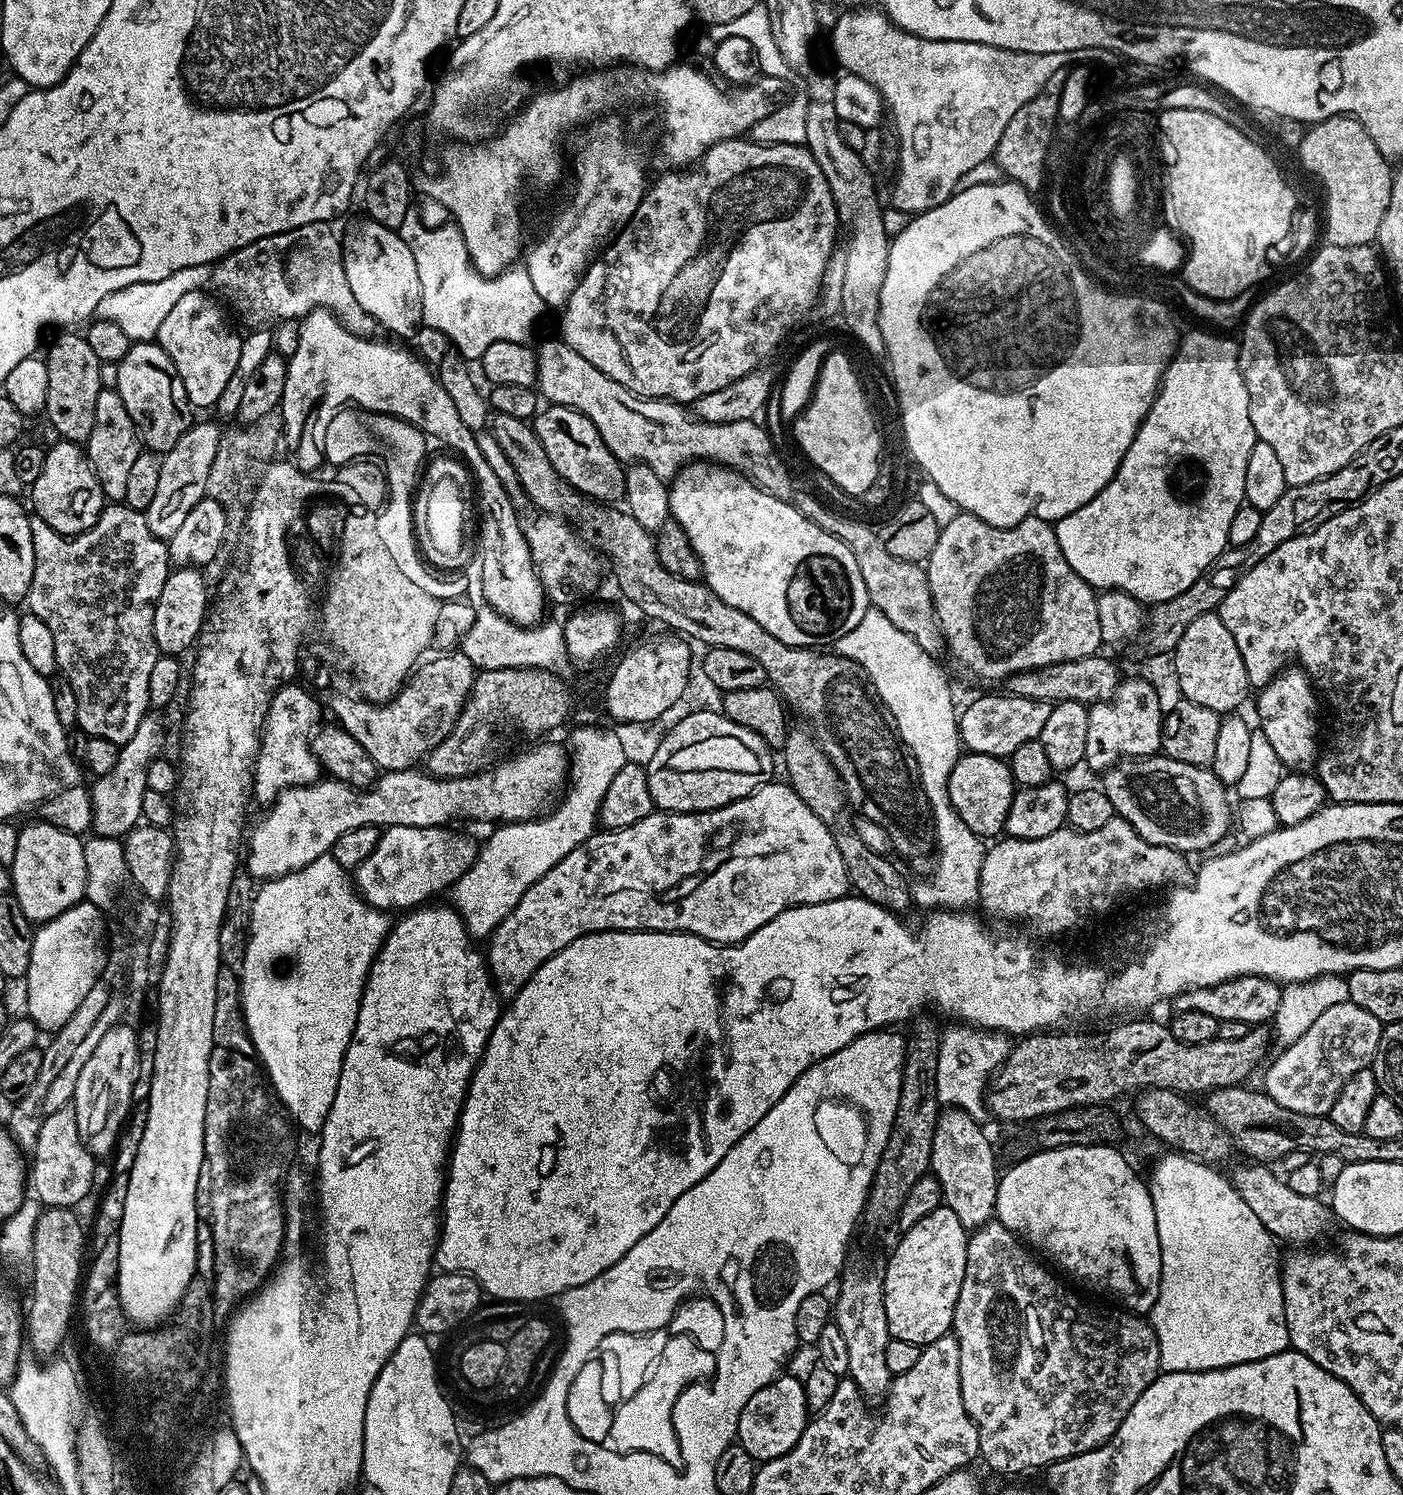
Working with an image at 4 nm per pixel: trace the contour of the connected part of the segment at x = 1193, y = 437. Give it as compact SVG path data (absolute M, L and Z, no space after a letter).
M1200 332L1197 336L1188 336L1179 341L1178 351L1168 361L1168 368L1164 372L1164 378L1156 401L1152 409L1142 423L1130 450L1126 450L1126 458L1118 466L1114 478L1104 489L1086 506L1066 514L1061 520L1055 521L1054 527L1058 546L1062 546L1062 554L1066 562L1077 572L1087 584L1096 590L1115 590L1130 594L1136 600L1148 606L1155 606L1182 594L1182 590L1190 590L1198 578L1209 571L1219 561L1221 554L1229 547L1228 535L1230 534L1230 522L1234 514L1238 514L1240 505L1245 503L1244 487L1246 486L1246 462L1250 458L1250 450L1256 445L1256 431L1250 422L1250 394L1246 390L1246 382L1242 378L1240 369L1240 353L1235 339L1227 340L1224 336L1211 336L1208 332Z

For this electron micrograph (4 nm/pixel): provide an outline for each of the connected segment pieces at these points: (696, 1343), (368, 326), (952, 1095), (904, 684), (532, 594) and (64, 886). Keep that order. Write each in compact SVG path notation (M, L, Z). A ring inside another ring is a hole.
M692 1334L692 1342L688 1342L688 1344L692 1346L690 1362L694 1362L694 1370L692 1370L694 1376L690 1376L688 1382L682 1384L684 1386L682 1396L678 1396L678 1398L668 1396L668 1400L664 1398L664 1402L654 1400L654 1406L648 1406L648 1384L652 1384L656 1380L656 1376L666 1376L668 1374L668 1380L672 1378L672 1382L674 1382L674 1362L654 1362L654 1360L650 1360L654 1366L652 1364L648 1364L650 1368L646 1366L646 1370L642 1374L642 1380L640 1380L640 1384L636 1386L634 1392L630 1392L628 1396L618 1394L620 1408L618 1408L616 1422L612 1422L611 1454L613 1456L618 1456L621 1460L643 1456L664 1457L672 1464L689 1464L689 1459L685 1456L687 1442L683 1440L682 1432L677 1427L676 1408L679 1408L681 1400L693 1388L712 1388L717 1384L717 1376L720 1376L720 1360L721 1356L724 1356L724 1348L722 1342L718 1342L718 1346L714 1346L714 1348L708 1348L694 1334ZM650 1372L656 1372L656 1374L650 1374Z
M326 220L310 222L302 226L304 232L297 232L294 229L282 234L258 238L258 242L250 242L246 246L234 249L229 256L217 260L211 269L211 291L231 309L234 316L236 311L235 319L237 321L240 319L248 328L260 328L263 324L272 326L279 321L295 321L297 318L307 316L315 308L327 308L340 319L346 330L350 330L355 336L375 337L376 330L378 331L377 320L354 298L354 293L347 282L346 270L343 268L341 237L337 229L335 232L332 227L333 225Z
M960 1027L950 1030L939 1039L937 1070L934 1088L946 1106L963 1109L976 1119L983 1119L986 1114L985 1095L991 1074L999 1067L1002 1052L994 1048L988 1035Z
M871 606L866 610L866 614L862 614L862 622L858 622L858 626L850 630L850 634L835 641L834 648L839 655L850 658L864 667L864 673L871 680L876 695L892 711L892 716L896 720L896 729L900 731L901 738L918 762L920 781L926 790L928 805L932 807L934 844L938 852L940 848L940 857L936 860L936 869L920 885L916 884L911 889L911 899L924 908L932 908L931 910L971 909L973 907L971 904L975 905L980 898L980 875L986 844L981 837L974 834L974 830L970 830L970 826L966 826L966 822L962 822L962 818L958 818L958 810L954 810L950 802L948 789L950 774L962 755L962 742L957 724L958 711L952 701L953 685L948 682L947 674L936 665L937 657L926 654L926 650L922 650L922 646L918 646L918 642L914 642L910 634L902 634L902 630L898 630L898 626L894 626L894 622L886 618L886 614Z
M488 508L480 512L480 520L478 564L480 560L483 599L517 627L532 628L539 625L544 618L542 616L546 591L534 567L533 556L531 556L523 525L517 526L516 536L512 536L512 528L504 528L504 524L492 524L492 512L488 512Z
M47 822L39 823L20 828L18 850L10 866L11 895L24 917L36 926L58 918L81 903L88 886L84 840L75 832L67 832Z

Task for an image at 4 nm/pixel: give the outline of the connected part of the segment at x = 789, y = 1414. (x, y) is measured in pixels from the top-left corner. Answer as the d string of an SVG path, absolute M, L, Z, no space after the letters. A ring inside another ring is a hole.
M781 1374L771 1380L750 1402L746 1402L746 1410L742 1410L742 1418L738 1418L736 1440L750 1453L757 1462L773 1460L787 1454L798 1442L810 1419L810 1411L806 1402L804 1385L789 1374Z

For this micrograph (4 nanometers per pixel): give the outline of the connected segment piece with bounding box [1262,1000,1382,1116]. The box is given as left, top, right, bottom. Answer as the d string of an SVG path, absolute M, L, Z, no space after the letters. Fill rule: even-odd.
M1346 1000L1323 1011L1297 1041L1285 1047L1268 1069L1265 1067L1263 1092L1286 1110L1307 1116L1327 1116L1340 1085L1363 1068L1369 1067L1382 1039L1382 1021L1370 1010Z

